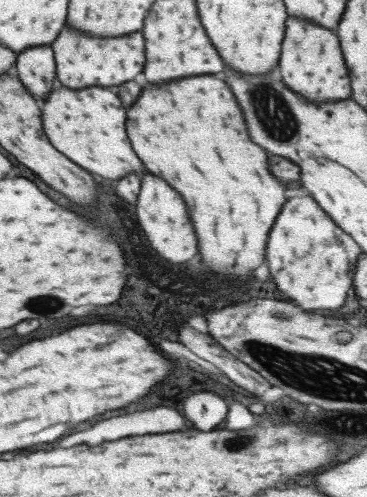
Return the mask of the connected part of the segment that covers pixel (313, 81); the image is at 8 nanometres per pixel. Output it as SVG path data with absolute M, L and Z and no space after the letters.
M287 16L283 34L277 64L281 73L281 82L291 92L299 94L303 100L315 103L350 98L349 74L343 62L335 31L313 24L308 19L301 20L297 16Z

